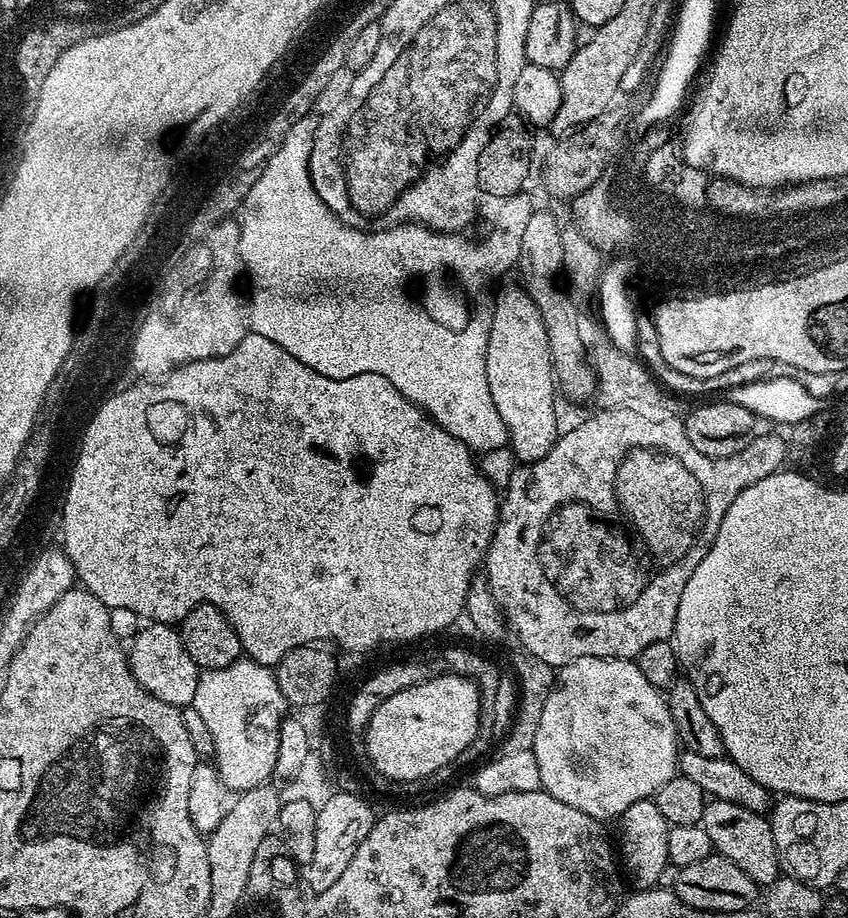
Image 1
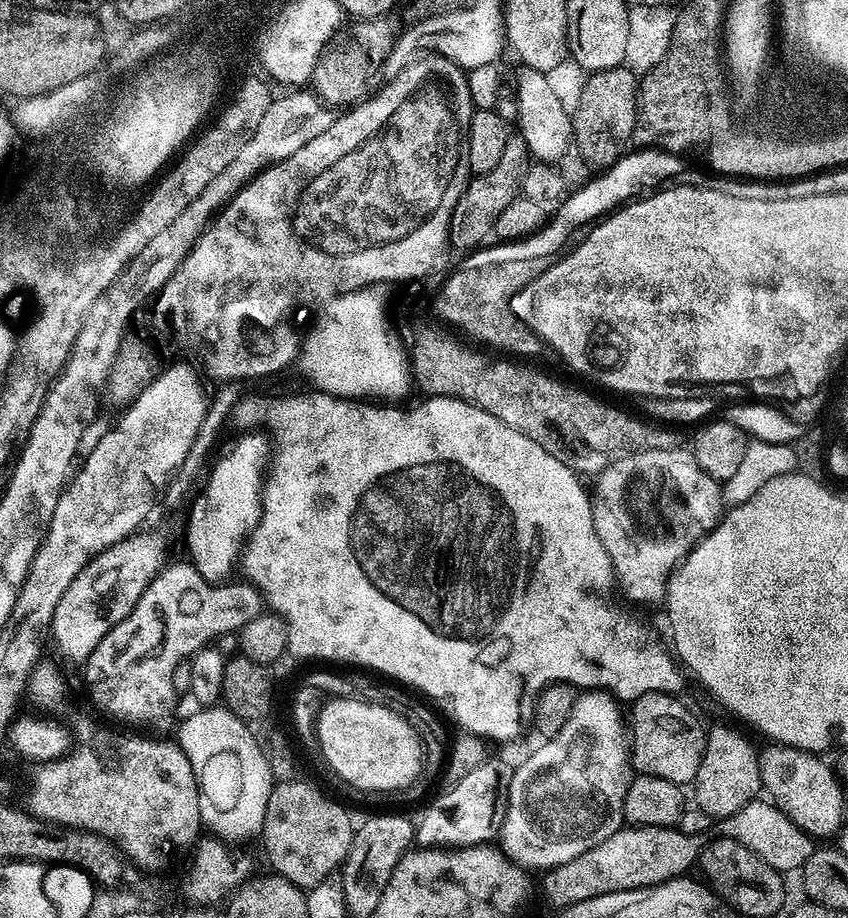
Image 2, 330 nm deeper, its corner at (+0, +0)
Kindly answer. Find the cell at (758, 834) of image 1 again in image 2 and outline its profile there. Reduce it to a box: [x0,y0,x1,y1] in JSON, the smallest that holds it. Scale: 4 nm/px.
[695,724,761,818]

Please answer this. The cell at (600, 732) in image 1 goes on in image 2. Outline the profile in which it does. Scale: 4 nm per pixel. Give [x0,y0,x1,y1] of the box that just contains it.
[498,690,634,870]

